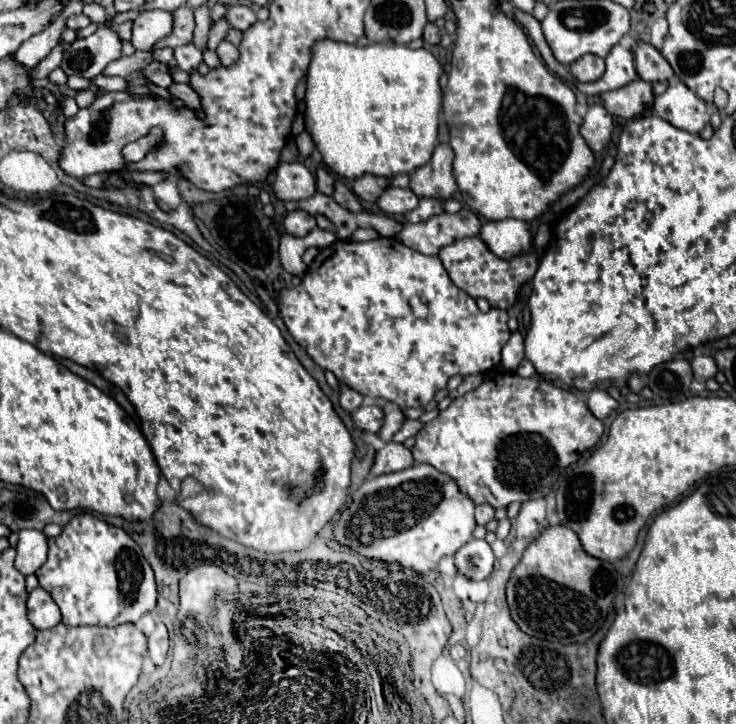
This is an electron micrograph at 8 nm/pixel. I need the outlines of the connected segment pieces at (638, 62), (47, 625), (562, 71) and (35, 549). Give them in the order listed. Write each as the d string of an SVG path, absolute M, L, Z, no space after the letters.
M639 41L635 49L635 69L637 75L649 83L667 81L669 77L673 77L673 69L669 61L653 45L643 41Z
M35 587L29 593L27 611L29 611L29 621L33 623L35 629L51 629L61 623L61 611L59 611L57 603L41 587Z
M515 11L515 19L517 19L517 21L527 29L527 33L531 35L531 39L533 39L533 43L537 45L537 49L539 49L541 57L545 59L547 67L549 67L551 71L555 71L557 75L567 77L567 79L571 79L571 81L573 81L573 77L569 75L569 71L567 71L563 65L559 65L559 61L553 57L553 53L551 53L551 49L549 49L549 45L547 45L545 37L543 37L543 33L541 33L541 25L539 25L539 21L537 21L533 15L523 13L523 11Z
M21 529L15 567L23 575L35 573L47 559L47 537L37 529Z

